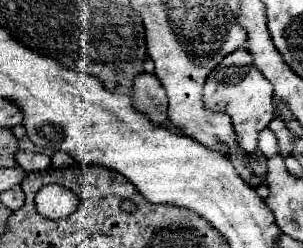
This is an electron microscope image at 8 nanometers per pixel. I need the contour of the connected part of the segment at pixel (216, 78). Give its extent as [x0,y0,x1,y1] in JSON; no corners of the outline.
[204,47,276,155]

